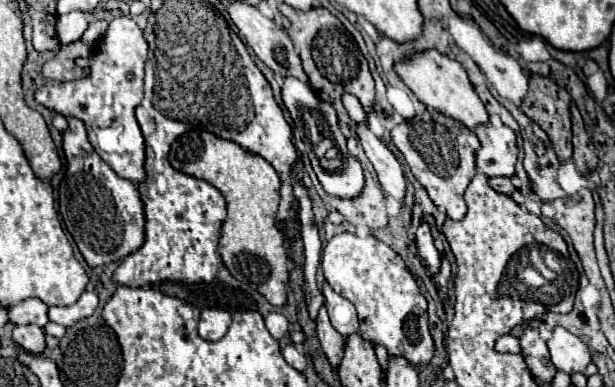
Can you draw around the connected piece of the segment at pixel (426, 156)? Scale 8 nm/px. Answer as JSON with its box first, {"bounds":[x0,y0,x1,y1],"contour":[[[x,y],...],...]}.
{"bounds":[392,111,480,219],"contour":[[[424,111],[422,115],[396,125],[392,129],[392,141],[410,165],[416,181],[426,189],[428,197],[438,207],[444,207],[450,219],[462,219],[466,215],[464,191],[476,175],[474,153],[480,149],[476,133],[454,119],[446,119],[436,111]]]}

